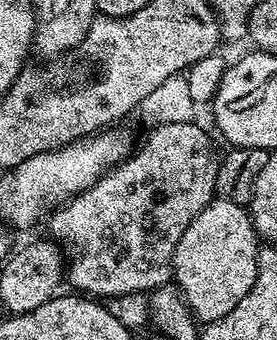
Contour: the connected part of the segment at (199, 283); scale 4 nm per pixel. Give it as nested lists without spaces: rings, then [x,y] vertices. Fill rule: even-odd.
[[[214,198],[183,229],[173,250],[171,279],[194,319],[202,324],[219,321],[247,297],[247,289],[255,285],[257,276],[258,246],[248,210],[230,199]]]

